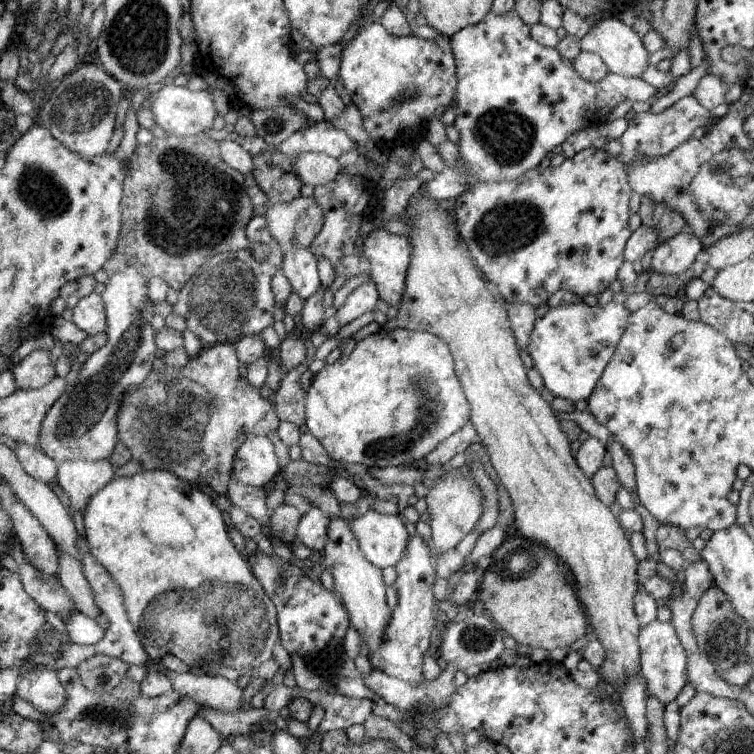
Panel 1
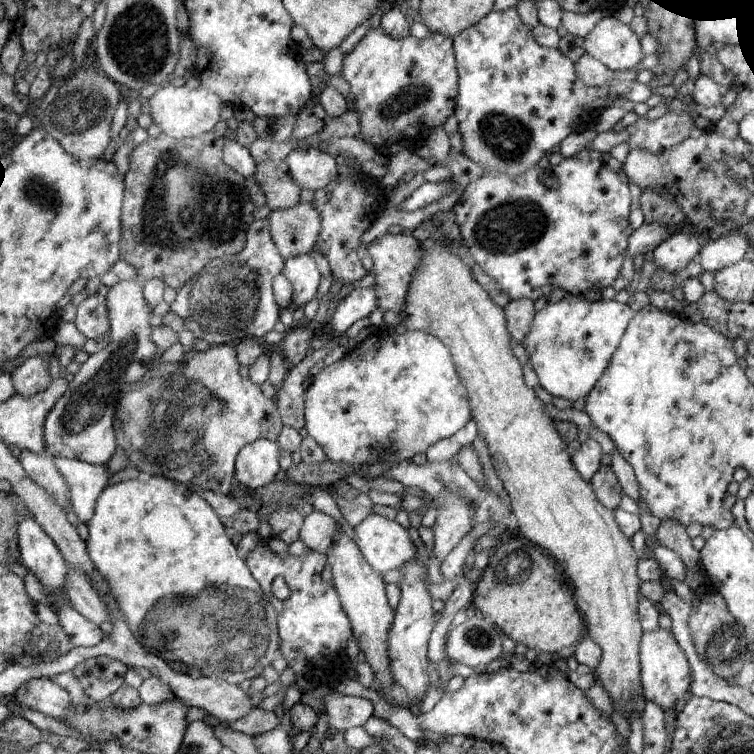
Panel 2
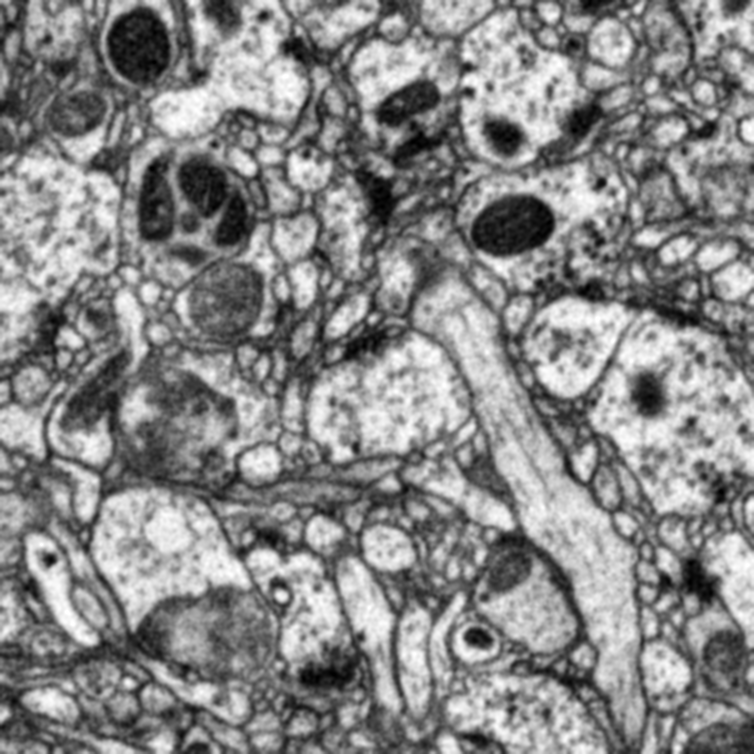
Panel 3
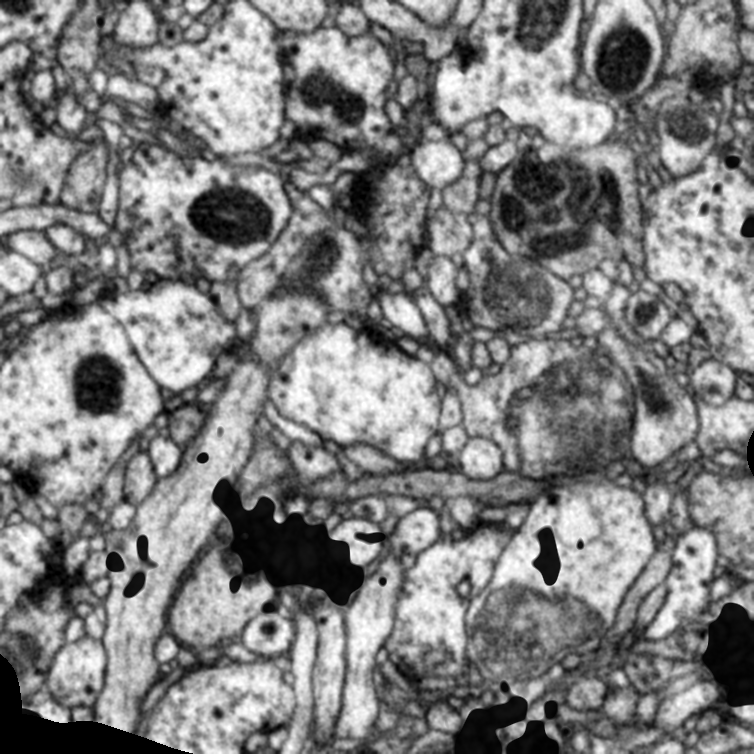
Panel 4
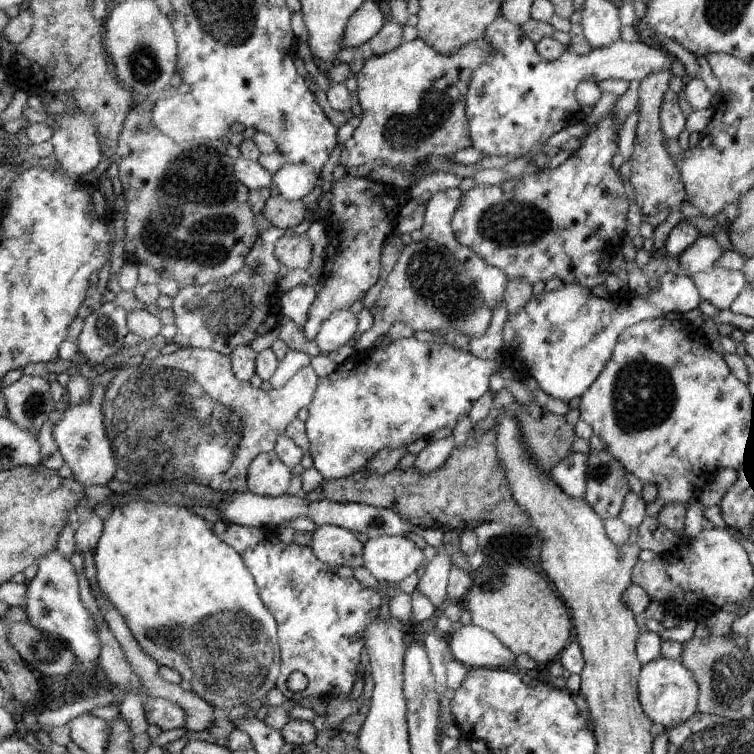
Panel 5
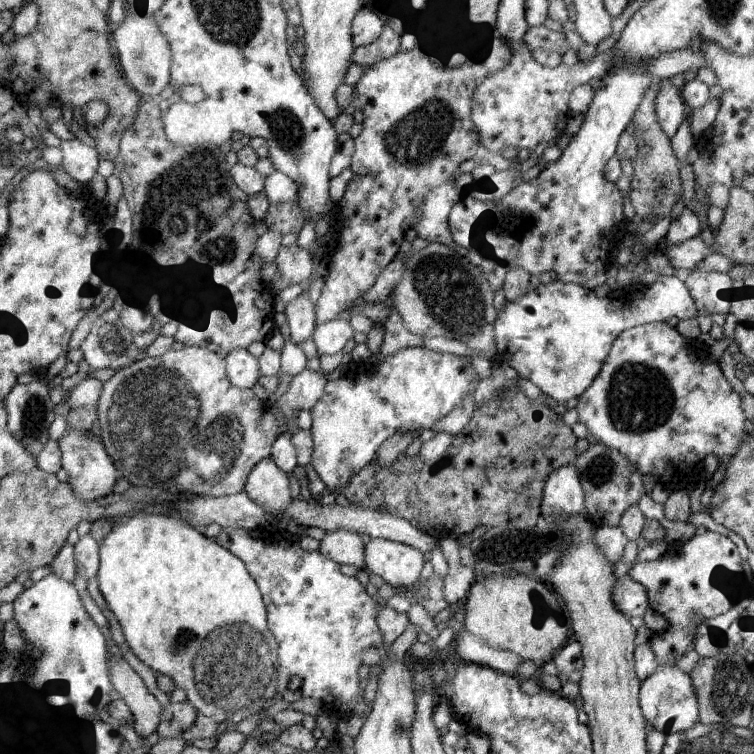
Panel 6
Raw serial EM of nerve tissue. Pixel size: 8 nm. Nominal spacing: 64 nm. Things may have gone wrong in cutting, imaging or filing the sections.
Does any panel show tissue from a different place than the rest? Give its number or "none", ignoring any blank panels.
none

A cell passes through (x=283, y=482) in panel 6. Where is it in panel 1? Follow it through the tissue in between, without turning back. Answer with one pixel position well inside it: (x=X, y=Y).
(x=256, y=465)

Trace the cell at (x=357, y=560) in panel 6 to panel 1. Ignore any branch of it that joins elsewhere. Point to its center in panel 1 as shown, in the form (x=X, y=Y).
(x=313, y=531)

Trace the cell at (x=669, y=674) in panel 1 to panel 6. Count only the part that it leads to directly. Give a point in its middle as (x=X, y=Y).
(x=669, y=698)

